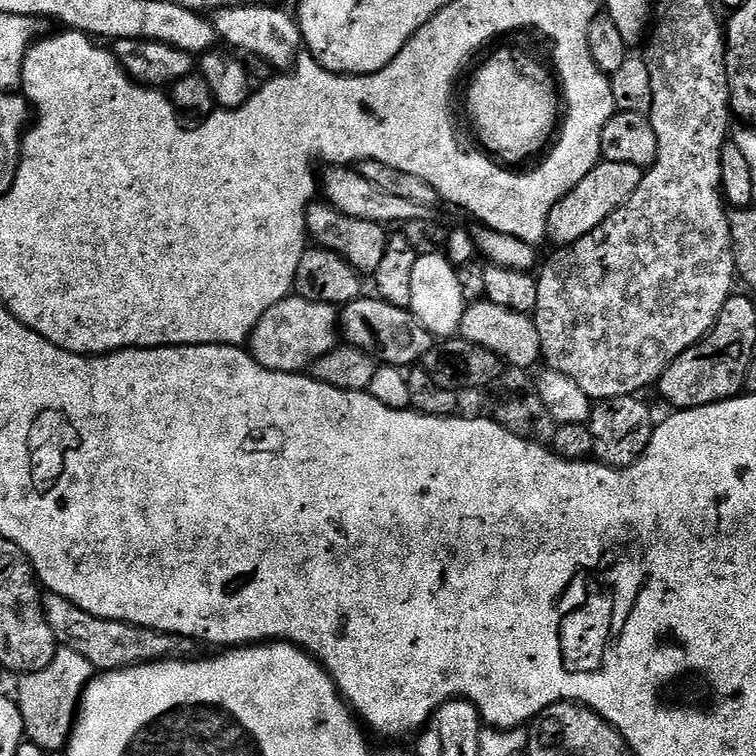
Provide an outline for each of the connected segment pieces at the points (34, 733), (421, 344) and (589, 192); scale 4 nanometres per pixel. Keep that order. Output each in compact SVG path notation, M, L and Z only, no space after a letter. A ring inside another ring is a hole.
M57 647L50 666L37 672L25 672L19 677L20 685L16 688L14 699L20 707L24 735L27 743L38 746L46 754L63 753L72 736L76 724L76 714L80 711L80 700L88 683L94 678L94 669L90 662L78 650Z
M372 294L361 295L360 299L339 309L338 332L343 343L370 354L381 365L393 368L419 365L434 343L434 337L411 310L390 306L390 302Z
M604 160L597 164L594 170L590 170L590 174L586 174L586 178L582 178L582 182L578 182L578 186L574 186L574 190L570 190L559 200L548 217L548 236L553 240L553 245L573 244L578 242L578 238L590 234L590 230L602 226L602 222L606 222L610 214L630 202L643 177L641 168L630 166L627 162Z

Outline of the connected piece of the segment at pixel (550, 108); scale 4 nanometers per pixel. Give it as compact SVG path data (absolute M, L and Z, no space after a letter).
M504 48L501 52L494 53L477 70L476 77L468 88L468 112L476 123L476 132L480 135L481 142L484 143L483 151L499 158L505 165L524 166L527 165L524 164L527 160L535 161L557 135L558 125L562 120L562 96L558 91L555 75L545 68L528 52L515 52L512 48Z

